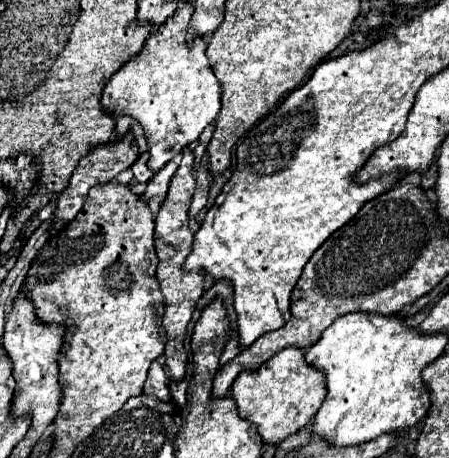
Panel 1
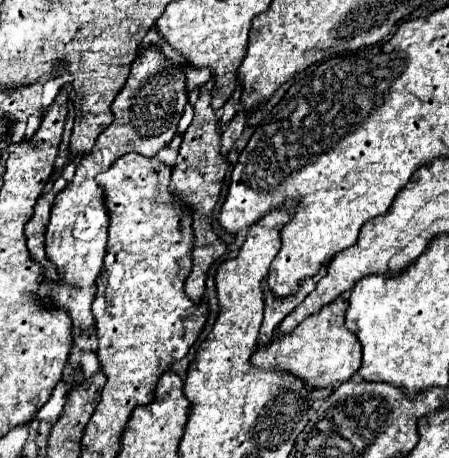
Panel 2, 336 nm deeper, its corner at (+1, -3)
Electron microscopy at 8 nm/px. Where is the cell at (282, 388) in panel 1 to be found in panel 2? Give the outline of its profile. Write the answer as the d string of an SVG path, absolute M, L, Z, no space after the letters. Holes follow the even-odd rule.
M338 296L320 312L306 318L302 324L298 324L290 334L278 334L274 332L268 346L262 346L254 352L252 364L258 368L282 368L288 372L294 372L310 384L310 388L324 388L324 386L338 386L352 378L354 372L358 372L362 364L362 346L358 338L354 338L354 332L344 328L348 300L344 296Z

